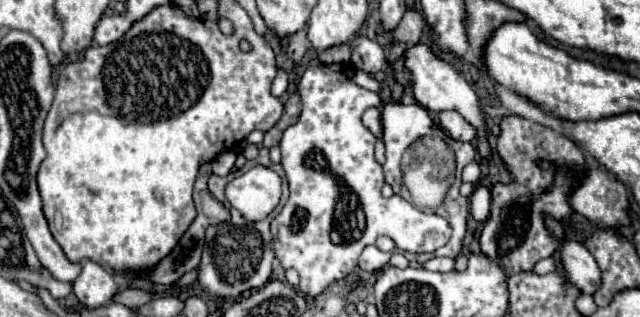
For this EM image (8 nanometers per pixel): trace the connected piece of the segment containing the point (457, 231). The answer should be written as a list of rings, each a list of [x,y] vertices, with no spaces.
[[[456,176],[456,182],[454,186],[448,190],[444,202],[438,206],[438,208],[432,208],[430,212],[436,212],[438,216],[446,218],[448,224],[452,226],[452,238],[446,246],[438,248],[434,252],[434,256],[450,256],[450,258],[456,258],[462,250],[462,242],[464,242],[464,236],[466,236],[466,222],[468,222],[468,214],[470,214],[470,200],[468,198],[462,198],[458,194],[458,176]]]

